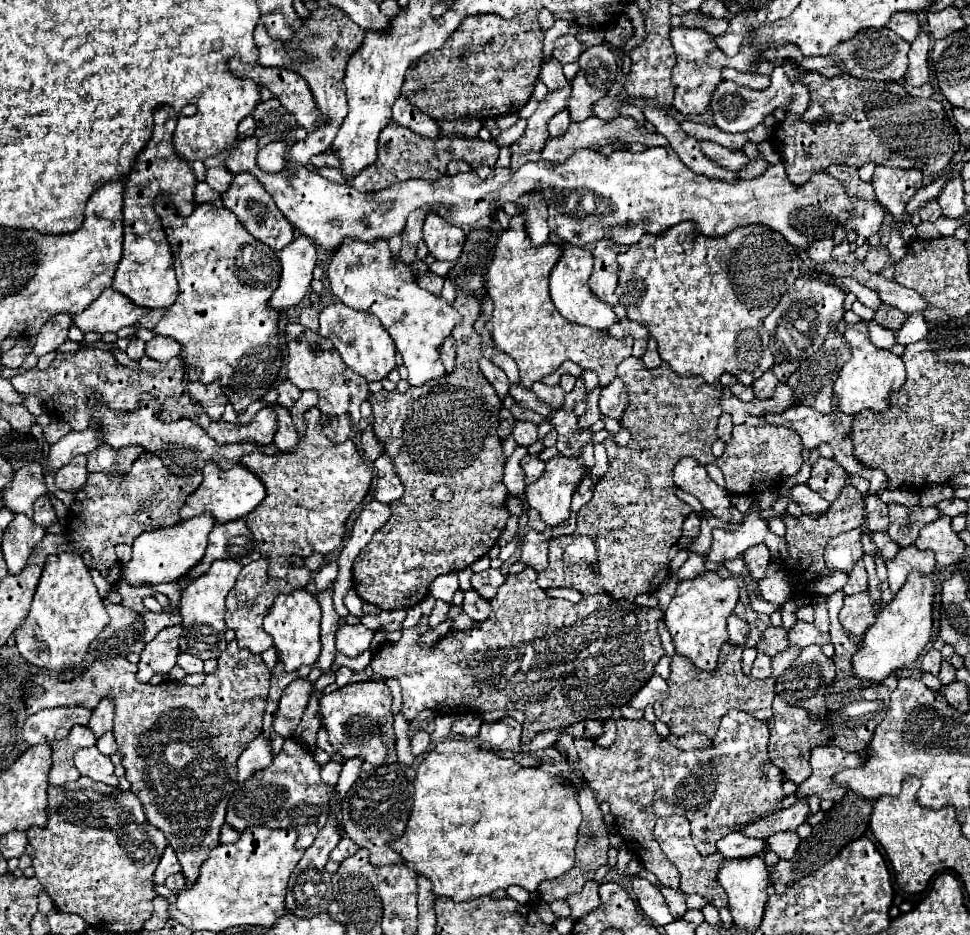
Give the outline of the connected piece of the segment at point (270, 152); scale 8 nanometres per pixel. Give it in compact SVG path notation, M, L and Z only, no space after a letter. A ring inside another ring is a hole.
M270 142L268 146L260 148L258 156L256 156L256 164L258 164L258 168L262 168L262 172L264 170L270 174L280 172L286 164L286 144Z

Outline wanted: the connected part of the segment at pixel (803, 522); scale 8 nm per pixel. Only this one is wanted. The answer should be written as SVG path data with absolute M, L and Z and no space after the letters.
M846 482L842 488L840 496L834 500L834 514L826 514L822 518L810 518L802 514L800 518L794 518L790 514L782 516L786 524L786 546L788 546L788 556L782 560L782 570L786 572L786 582L792 586L796 598L810 598L814 600L818 594L814 592L816 582L822 580L824 576L830 576L832 572L826 572L826 562L824 562L824 546L828 544L830 538L838 536L840 532L860 528L864 526L864 500L862 494Z

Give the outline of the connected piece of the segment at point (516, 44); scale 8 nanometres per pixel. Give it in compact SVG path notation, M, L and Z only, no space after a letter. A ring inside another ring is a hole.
M530 10L512 20L488 16L488 26L492 28L482 28L482 16L466 18L440 50L428 52L418 60L414 68L406 70L402 96L412 106L416 106L420 112L428 114L434 120L460 120L460 118L484 120L484 118L498 118L510 112L520 112L520 108L532 96L542 64L544 34L538 28L538 12Z

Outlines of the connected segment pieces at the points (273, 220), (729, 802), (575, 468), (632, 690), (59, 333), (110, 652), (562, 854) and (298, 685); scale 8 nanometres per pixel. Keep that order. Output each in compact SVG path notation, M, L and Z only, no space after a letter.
M252 172L234 174L230 188L226 192L222 192L220 196L222 196L222 204L236 214L236 218L242 222L242 226L256 240L264 242L272 250L282 250L286 244L290 244L294 240L290 222L282 216L282 212L278 212L278 206L274 204L274 200L270 200L270 194L266 192L266 188L262 188L262 184L258 184L258 178Z
M732 710L720 720L718 734L714 738L714 748L704 748L704 750L688 750L680 752L676 746L670 746L662 736L656 734L654 726L646 722L644 718L640 720L626 720L620 718L616 720L618 732L616 740L608 748L600 748L592 740L586 738L576 738L576 750L580 756L580 768L584 772L584 780L590 784L590 788L596 792L598 802L608 802L610 812L616 818L618 832L626 844L626 848L638 856L642 866L656 874L656 878L668 886L668 888L678 888L678 870L676 866L666 858L666 854L660 850L656 838L654 838L654 824L660 816L672 816L672 814L682 814L690 820L692 824L692 840L696 842L696 848L700 854L714 854L716 852L716 842L730 834L732 830L746 828L748 824L772 814L774 810L780 808L784 800L782 792L782 772L770 762L768 758L768 726L762 720L756 720L748 716L746 712Z
M556 456L546 462L544 474L526 486L526 502L540 512L544 524L558 526L570 516L572 492L584 476L586 466L582 460Z
M524 568L520 574L516 576L508 576L508 580L502 584L502 588L498 590L496 598L492 600L492 612L490 616L480 622L476 628L472 630L462 630L462 632L448 632L444 638L440 638L434 646L420 646L420 634L418 634L418 626L406 628L402 632L402 638L398 642L386 642L378 654L370 660L370 666L374 674L380 674L384 678L396 678L402 686L404 692L404 706L402 706L402 714L406 716L406 720L412 720L418 716L420 710L430 708L436 712L442 710L450 710L450 712L474 712L474 714L482 714L488 710L520 710L524 712L526 720L524 720L524 744L528 746L538 734L546 732L546 730L556 730L556 728L568 728L570 724L582 722L582 720L608 720L612 718L612 712L616 708L622 708L630 702L630 698L642 688L642 684L646 684L646 680L650 680L652 674L652 666L660 660L660 656L664 656L660 638L658 638L658 630L656 630L656 622L664 616L658 608L642 608L636 606L632 602L622 602L622 600L614 600L610 594L606 592L598 592L594 596L586 596L582 598L578 604L572 604L568 600L558 600L558 598L550 598L544 590L540 590L537 582L537 573L534 570Z
M58 314L58 316L54 316L54 320L48 320L42 326L42 330L38 332L36 344L34 344L30 356L26 356L24 364L20 368L14 368L14 370L2 370L2 376L8 378L8 380L12 380L14 376L18 376L22 372L28 372L30 368L34 368L38 364L40 356L44 356L46 352L56 350L62 342L66 342L70 324L72 324L72 316L66 316L66 314Z
M104 600L108 606L110 622L108 626L98 634L98 638L90 644L88 654L94 660L108 660L118 656L128 656L132 652L142 652L142 620L138 620L138 612L124 608L120 604L112 604Z
M446 738L434 744L418 764L414 788L414 806L406 832L390 844L416 874L432 882L436 896L464 902L490 896L494 890L512 884L534 894L542 880L556 878L574 864L576 832L582 822L582 812L574 788L564 786L562 780L556 780L552 774L538 768L524 768L512 758L498 758L492 750L484 750L472 740Z
M304 678L294 680L282 692L278 702L278 712L274 716L274 732L282 738L290 738L300 724L300 718L308 706L308 696L312 692L312 684Z

